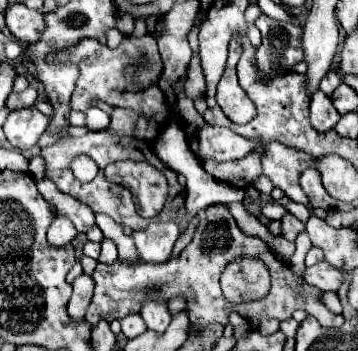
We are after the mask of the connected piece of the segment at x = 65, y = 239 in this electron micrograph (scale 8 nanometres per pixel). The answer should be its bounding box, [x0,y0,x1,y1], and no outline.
[47,217,77,247]

